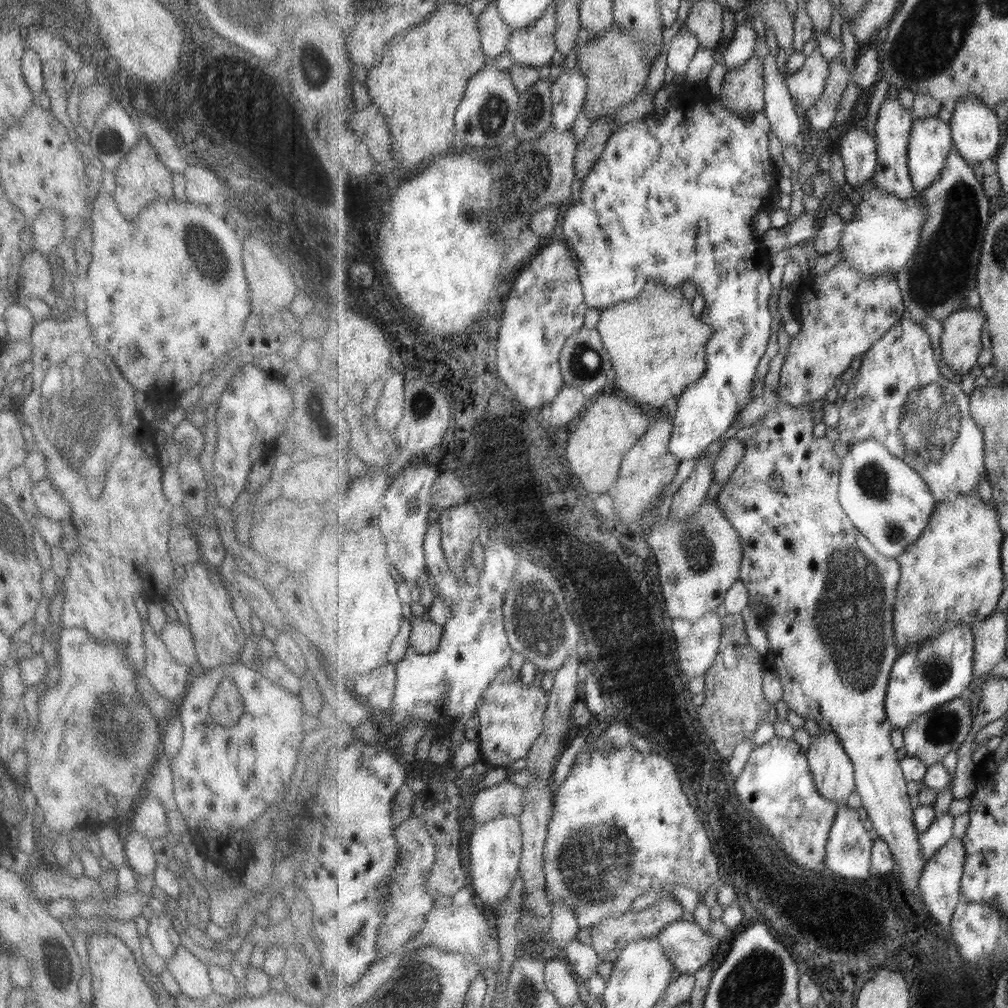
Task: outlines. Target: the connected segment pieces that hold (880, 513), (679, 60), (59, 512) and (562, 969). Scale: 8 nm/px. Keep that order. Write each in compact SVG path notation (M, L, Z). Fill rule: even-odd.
M878 440L858 442L842 458L840 504L883 556L897 559L915 544L929 526L938 503L926 480Z
M687 27L683 30L679 29L671 40L666 64L677 75L686 77L691 61L701 46L695 33Z
M43 478L34 482L31 492L31 498L38 517L62 521L70 515L66 502L59 496L59 493L48 480Z
M548 959L545 967L545 980L547 988L556 996L562 1007L573 1006L581 1000L579 984L575 980L575 972L571 963Z

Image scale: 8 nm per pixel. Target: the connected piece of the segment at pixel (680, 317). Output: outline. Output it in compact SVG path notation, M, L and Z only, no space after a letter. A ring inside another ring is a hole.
M651 281L638 298L604 308L596 325L617 374L613 378L616 386L627 399L644 406L653 414L665 411L664 404L669 400L678 402L678 398L690 384L702 379L708 369L706 346L715 334L715 329L710 324L693 314L691 290L670 289L665 283Z

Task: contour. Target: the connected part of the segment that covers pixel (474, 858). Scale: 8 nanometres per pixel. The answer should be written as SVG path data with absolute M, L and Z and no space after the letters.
M519 815L500 816L488 820L485 824L475 827L471 835L469 845L471 891L481 899L485 909L492 916L500 911L500 904L507 900L513 882L519 876L524 849L523 837Z

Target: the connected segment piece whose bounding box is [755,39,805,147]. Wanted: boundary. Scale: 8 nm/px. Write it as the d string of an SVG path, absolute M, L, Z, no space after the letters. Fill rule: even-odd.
M765 39L758 40L755 54L761 56L765 64L766 107L764 113L772 124L772 132L781 144L795 147L795 142L803 132L805 118L797 113L798 104L790 93L786 78L777 66L777 58Z

